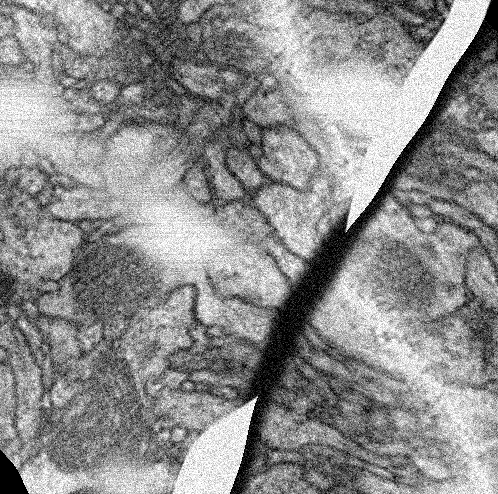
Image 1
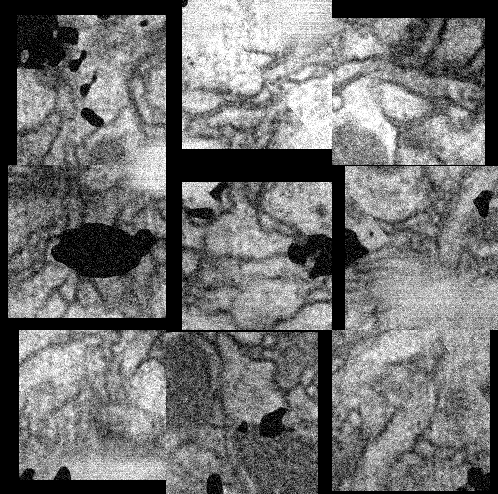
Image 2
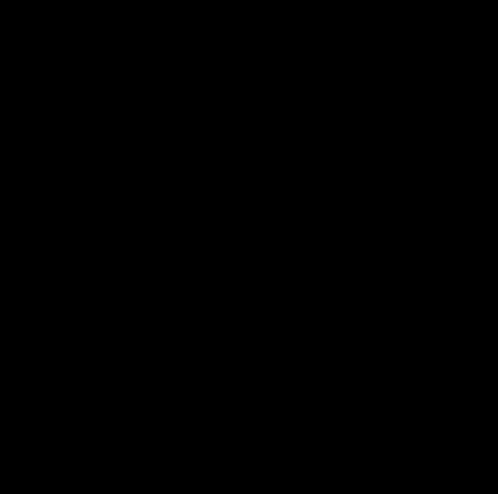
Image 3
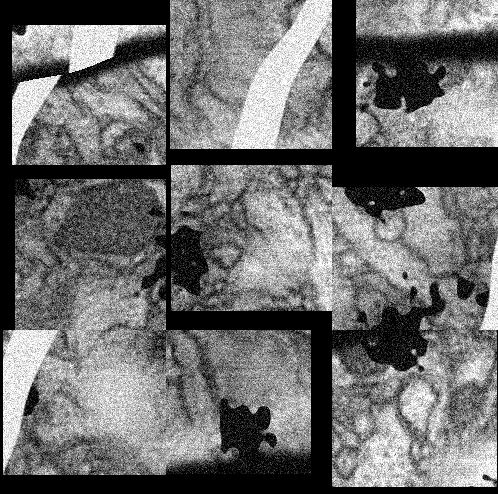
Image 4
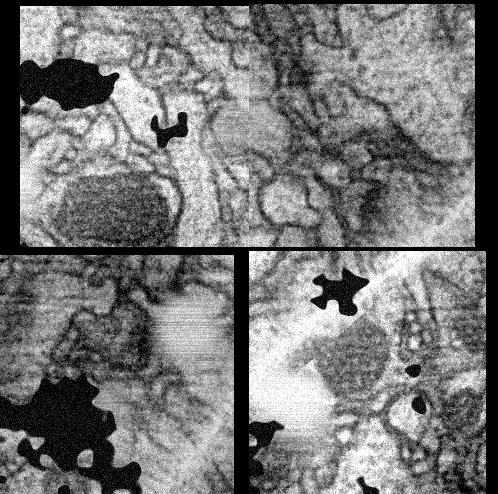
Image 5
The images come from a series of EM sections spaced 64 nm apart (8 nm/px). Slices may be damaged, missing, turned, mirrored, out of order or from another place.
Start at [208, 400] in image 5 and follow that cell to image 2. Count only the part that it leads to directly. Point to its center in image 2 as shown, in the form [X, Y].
[353, 315]

